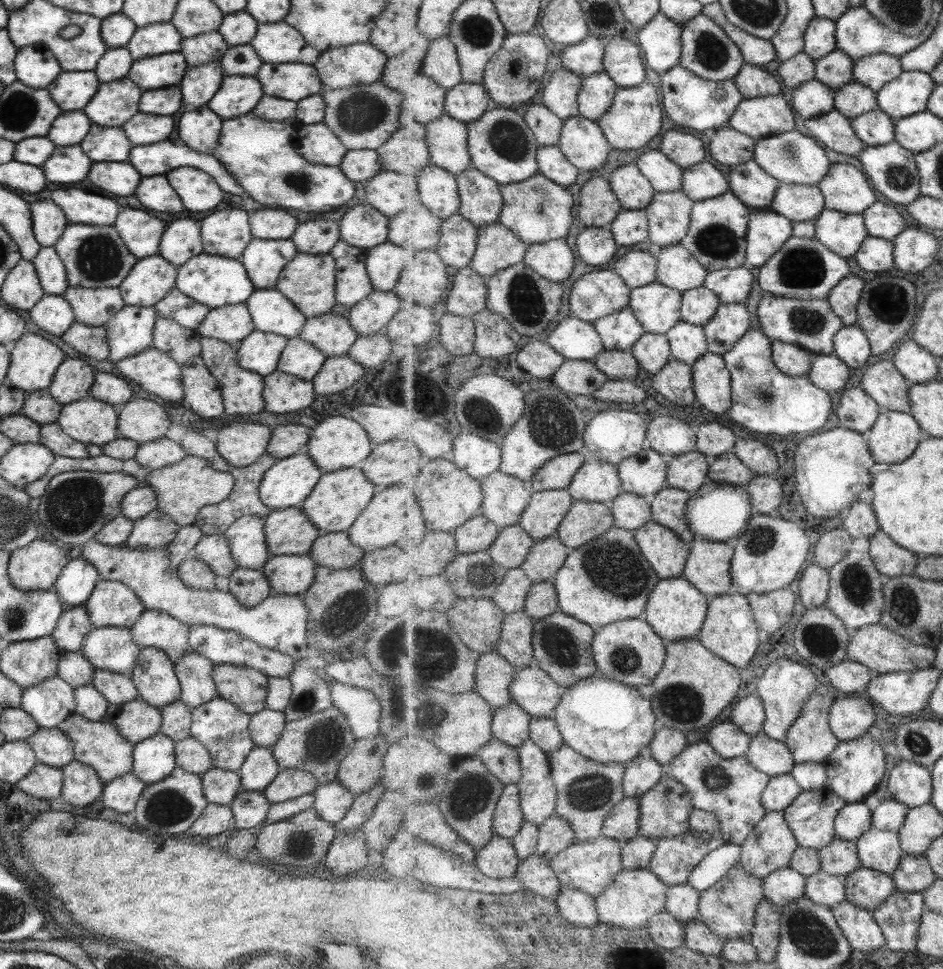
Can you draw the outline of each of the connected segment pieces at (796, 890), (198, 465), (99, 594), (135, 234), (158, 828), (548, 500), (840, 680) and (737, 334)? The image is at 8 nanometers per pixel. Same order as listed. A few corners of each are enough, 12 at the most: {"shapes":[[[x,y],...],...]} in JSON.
{"shapes":[[[790,866],[764,879],[779,909],[806,896],[807,877]],[[187,455],[143,482],[180,527],[227,498],[234,478]],[[96,582],[83,605],[94,628],[130,629],[145,610],[122,582]],[[141,210],[112,227],[135,259],[158,255],[166,227]],[[176,767],[145,786],[137,826],[179,834],[207,804],[200,776]],[[569,489],[536,491],[519,525],[555,537],[574,501]],[[849,658],[825,673],[846,696],[867,690],[876,675]],[[722,303],[705,328],[724,355],[751,330],[745,303]]]}

